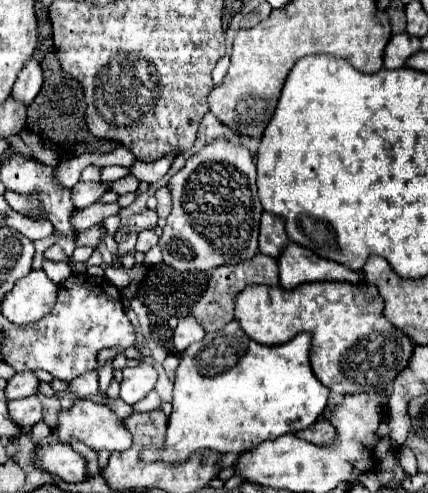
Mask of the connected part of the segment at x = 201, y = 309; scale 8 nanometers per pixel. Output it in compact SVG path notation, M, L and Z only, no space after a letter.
M256 254L252 260L246 260L242 264L236 266L218 266L212 270L210 282L206 292L202 294L202 298L196 302L192 314L194 318L204 326L206 332L218 332L220 328L224 328L228 322L234 320L234 298L250 284L266 284L266 286L278 286L280 278L278 278L278 264L274 258L264 256L264 254Z

